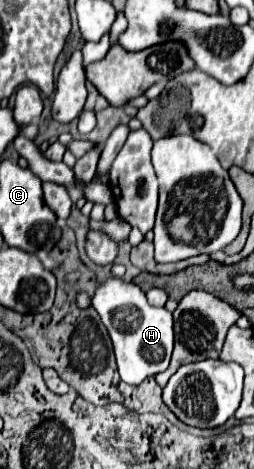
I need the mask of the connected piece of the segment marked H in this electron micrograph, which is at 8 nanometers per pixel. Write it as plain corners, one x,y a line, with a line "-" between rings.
108,277
104,283
100,283
92,295
92,307
98,311
104,327
108,329
108,335
112,339
114,357
118,365
118,375
128,385
140,385
146,377
156,375
160,371
168,369
170,353
174,345
174,331
172,331
172,313
164,307
152,307
146,301
146,293
132,281
124,281
118,277

